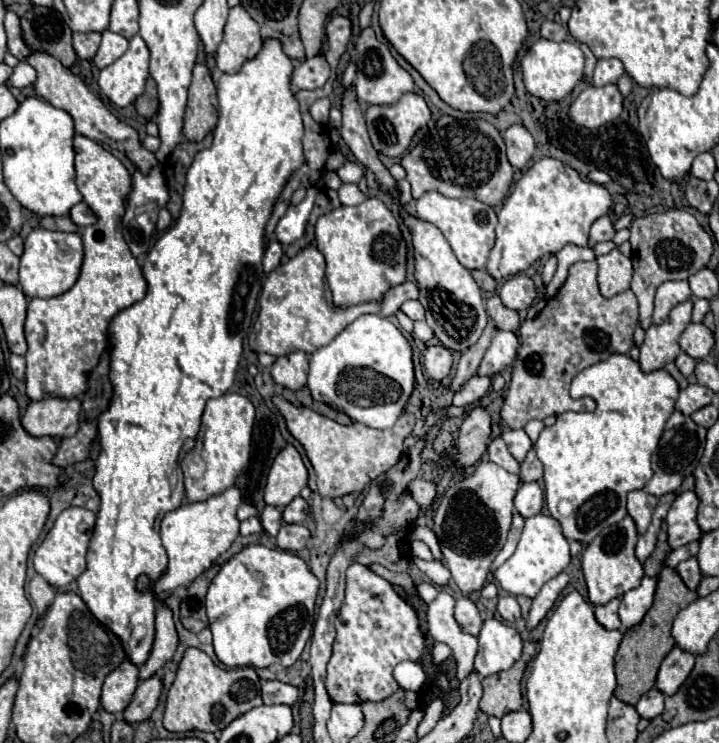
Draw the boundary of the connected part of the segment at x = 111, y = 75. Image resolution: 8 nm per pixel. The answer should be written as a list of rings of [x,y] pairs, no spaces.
[[[138,35],[132,37],[128,51],[118,61],[100,71],[98,85],[102,93],[116,107],[128,107],[134,103],[144,93],[148,79],[148,61],[150,51],[146,43]]]

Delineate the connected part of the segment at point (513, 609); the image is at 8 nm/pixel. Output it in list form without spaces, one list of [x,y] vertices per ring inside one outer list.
[[[504,595],[498,599],[498,605],[496,605],[496,611],[500,613],[500,617],[508,623],[514,623],[520,619],[520,605],[516,601],[514,595]]]

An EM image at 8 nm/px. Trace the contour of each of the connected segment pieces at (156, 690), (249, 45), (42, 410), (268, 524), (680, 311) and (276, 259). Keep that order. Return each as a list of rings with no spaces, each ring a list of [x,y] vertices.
[[[158,675],[140,681],[140,687],[136,689],[132,703],[128,705],[128,711],[124,711],[124,719],[128,723],[138,723],[148,719],[156,709],[160,695],[162,695],[162,679]]]
[[[242,5],[232,7],[224,27],[224,39],[216,51],[218,69],[224,73],[236,73],[246,59],[260,51],[260,47],[262,37],[258,23]]]
[[[48,397],[44,401],[32,401],[22,417],[22,427],[32,437],[72,437],[78,431],[78,415],[80,415],[80,401],[78,399],[58,399]]]
[[[266,505],[264,511],[262,511],[262,527],[264,527],[264,531],[274,537],[278,533],[280,525],[282,525],[282,511],[276,509],[276,507]]]
[[[680,303],[676,305],[668,319],[662,325],[652,325],[646,331],[644,345],[640,347],[640,369],[644,373],[662,369],[666,363],[674,361],[680,353],[678,337],[688,327],[692,315],[692,303]]]
[[[272,239],[272,241],[268,243],[266,255],[264,255],[264,271],[266,271],[266,273],[270,273],[272,269],[276,269],[276,267],[280,265],[280,259],[282,259],[282,255],[284,255],[284,251],[282,251],[282,245],[280,245],[276,239]]]

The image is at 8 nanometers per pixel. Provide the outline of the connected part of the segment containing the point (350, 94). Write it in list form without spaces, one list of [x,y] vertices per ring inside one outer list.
[[[354,85],[344,89],[344,93],[342,93],[342,129],[340,129],[340,137],[346,141],[346,145],[354,153],[354,157],[366,169],[374,171],[374,175],[380,183],[380,189],[396,191],[394,177],[380,163],[378,153],[370,143],[366,123],[364,123],[364,113],[362,113],[358,101],[356,101],[356,87]]]

